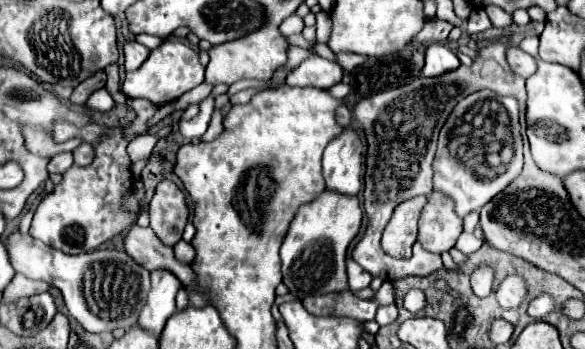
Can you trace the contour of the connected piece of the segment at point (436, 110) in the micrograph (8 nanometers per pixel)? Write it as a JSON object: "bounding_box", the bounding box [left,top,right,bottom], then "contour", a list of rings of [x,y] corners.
{"bounding_box":[351,42,526,280],"contour":[[[492,42],[480,50],[480,56],[472,66],[460,66],[448,74],[436,78],[416,78],[408,86],[386,90],[360,100],[354,108],[356,120],[366,132],[368,154],[366,154],[366,176],[364,176],[364,200],[368,214],[368,228],[362,240],[354,246],[351,256],[372,276],[382,280],[398,280],[406,276],[428,276],[442,268],[441,255],[424,250],[418,242],[413,246],[412,256],[401,260],[388,256],[380,248],[380,236],[389,222],[394,208],[414,196],[432,192],[432,160],[436,152],[438,132],[444,126],[452,108],[468,94],[478,90],[492,90],[496,94],[514,96],[520,104],[524,118],[526,90],[524,78],[512,74],[506,64],[506,44]]]}

